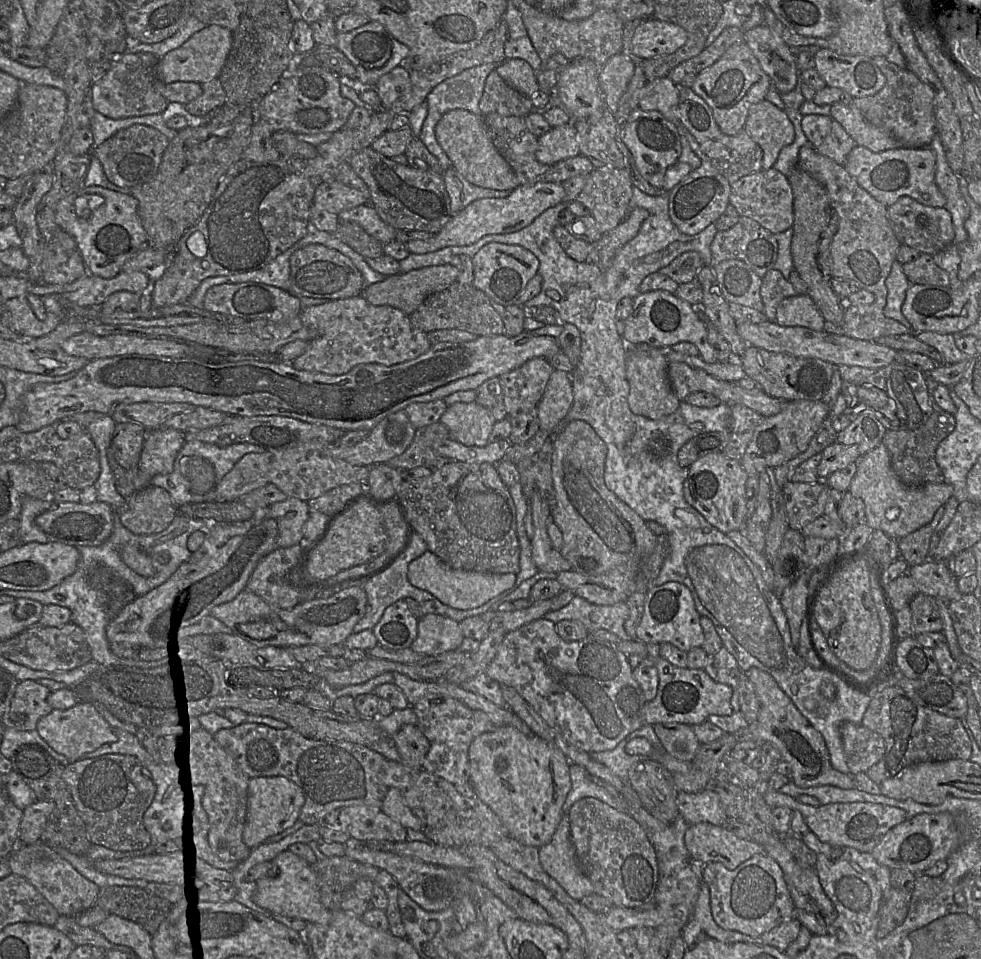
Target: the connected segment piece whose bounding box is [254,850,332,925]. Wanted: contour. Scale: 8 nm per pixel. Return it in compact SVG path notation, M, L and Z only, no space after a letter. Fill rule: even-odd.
M288 850L281 852L272 862L279 869L279 875L265 877L256 882L255 903L275 914L301 919L308 924L327 925L332 912L321 903L317 877L312 866Z

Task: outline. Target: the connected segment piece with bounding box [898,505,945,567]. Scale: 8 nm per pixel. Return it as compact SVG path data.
M945 505L935 513L931 522L911 534L898 539L901 557L908 565L921 565L931 559L933 533L945 513Z

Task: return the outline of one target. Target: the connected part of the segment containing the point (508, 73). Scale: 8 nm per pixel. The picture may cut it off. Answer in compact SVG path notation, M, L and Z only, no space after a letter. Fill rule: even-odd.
M505 59L495 71L508 85L529 98L540 90L535 71L523 59Z

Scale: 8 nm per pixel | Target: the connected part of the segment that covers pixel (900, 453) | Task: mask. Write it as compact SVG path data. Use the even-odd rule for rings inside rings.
M930 375L926 376L933 412L927 422L916 430L887 430L882 443L888 449L891 467L898 479L908 487L920 487L927 483L944 483L945 478L938 466L935 453L939 443L953 432L955 416L944 411L934 399L937 383Z

